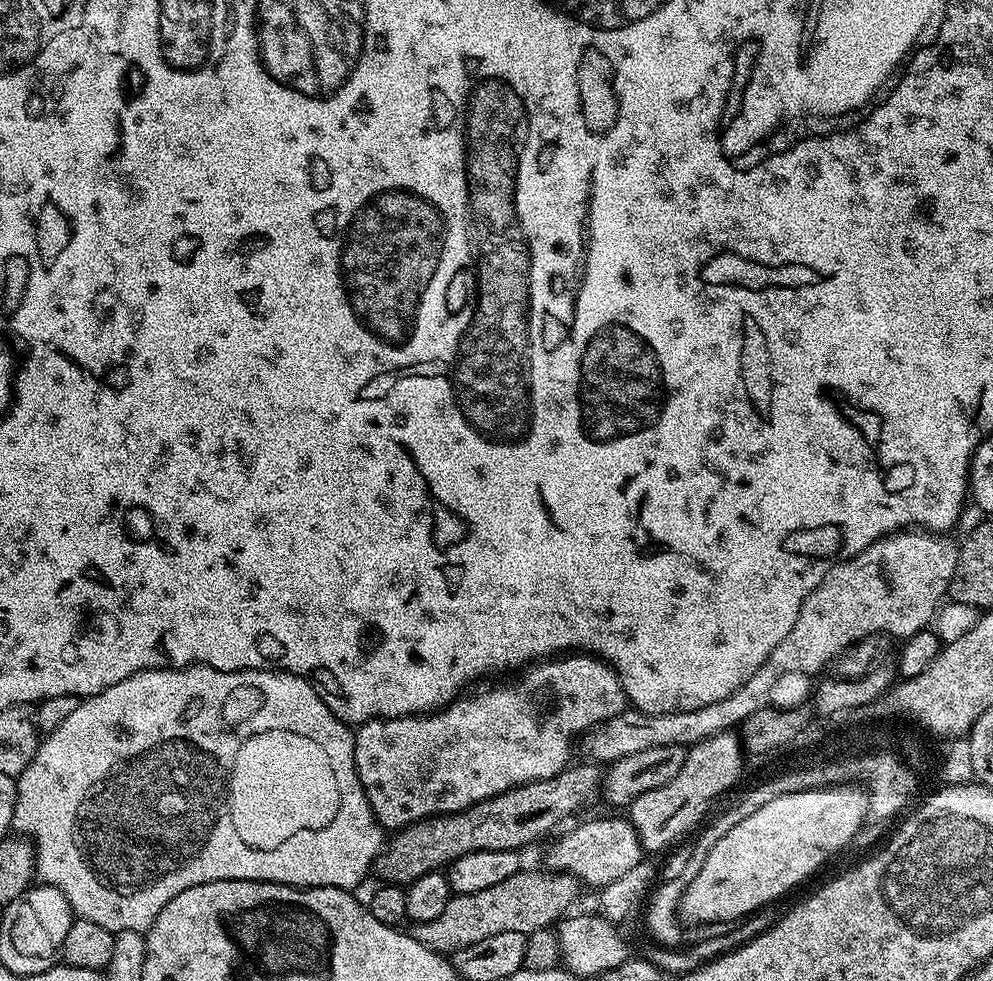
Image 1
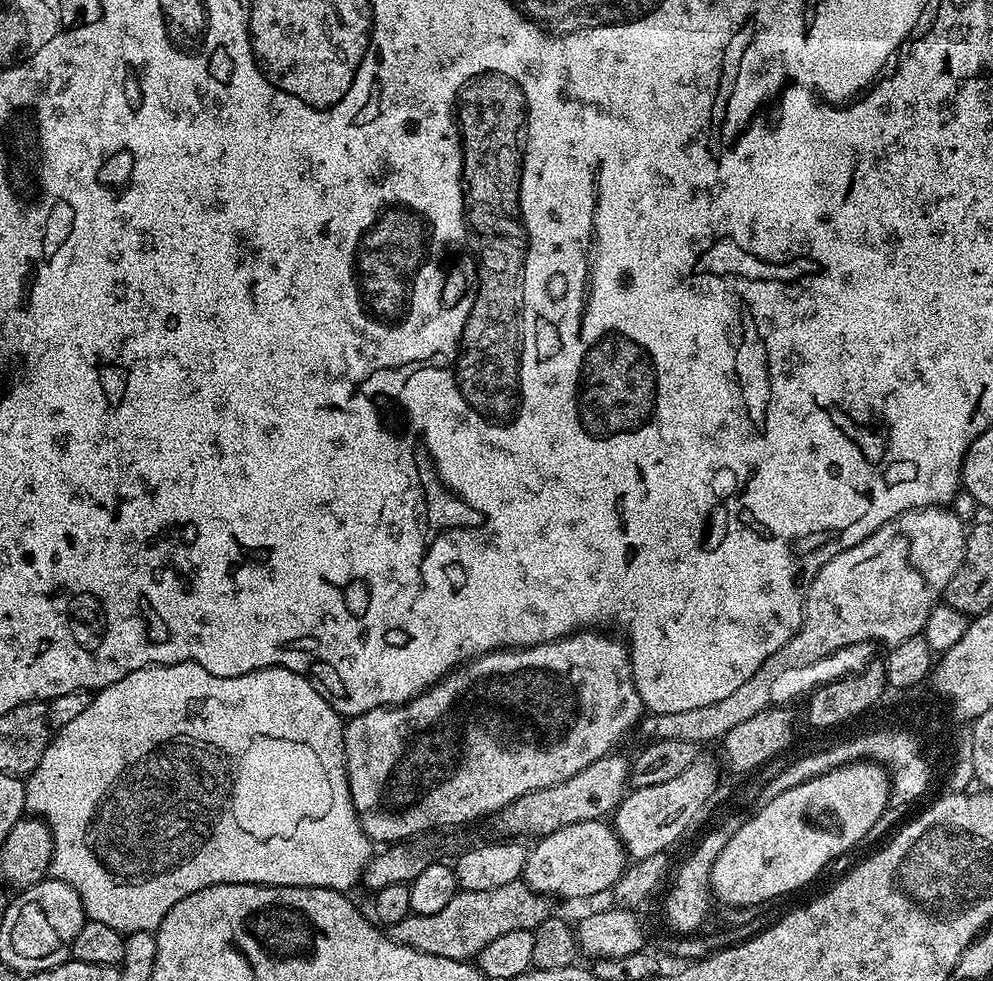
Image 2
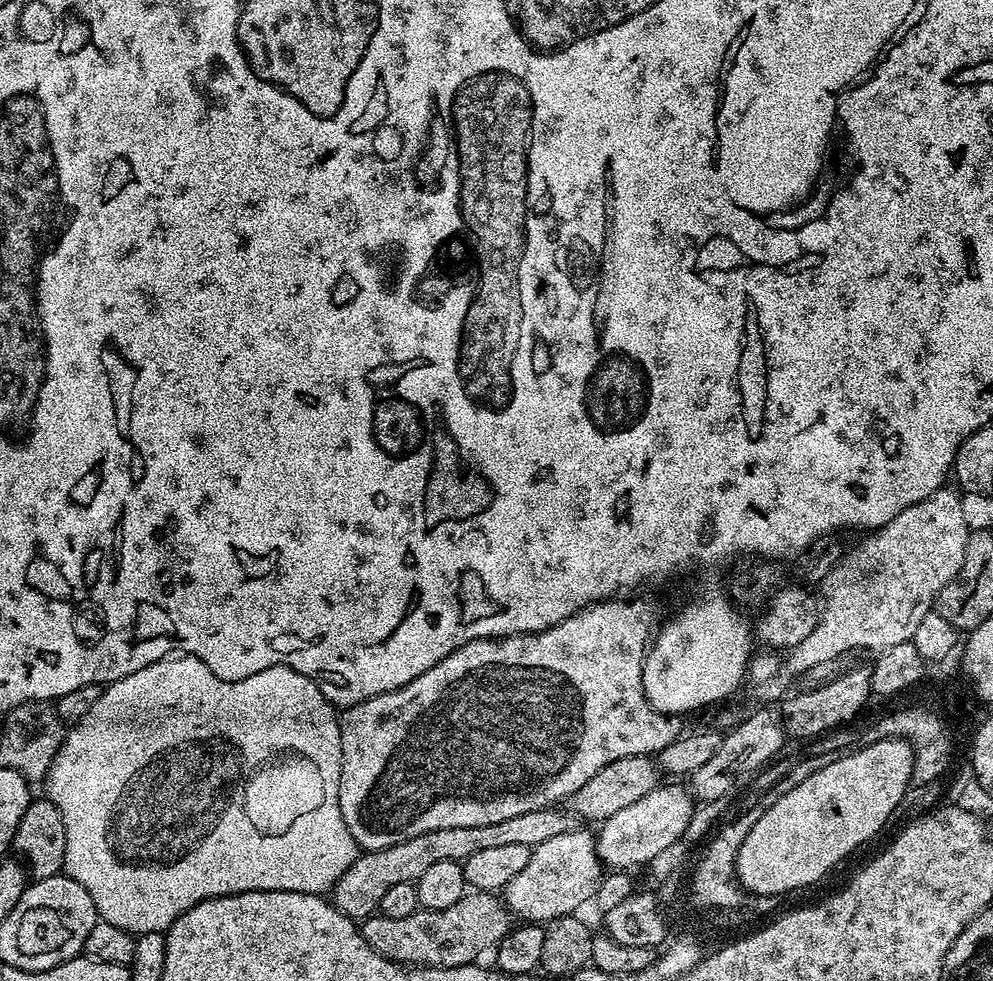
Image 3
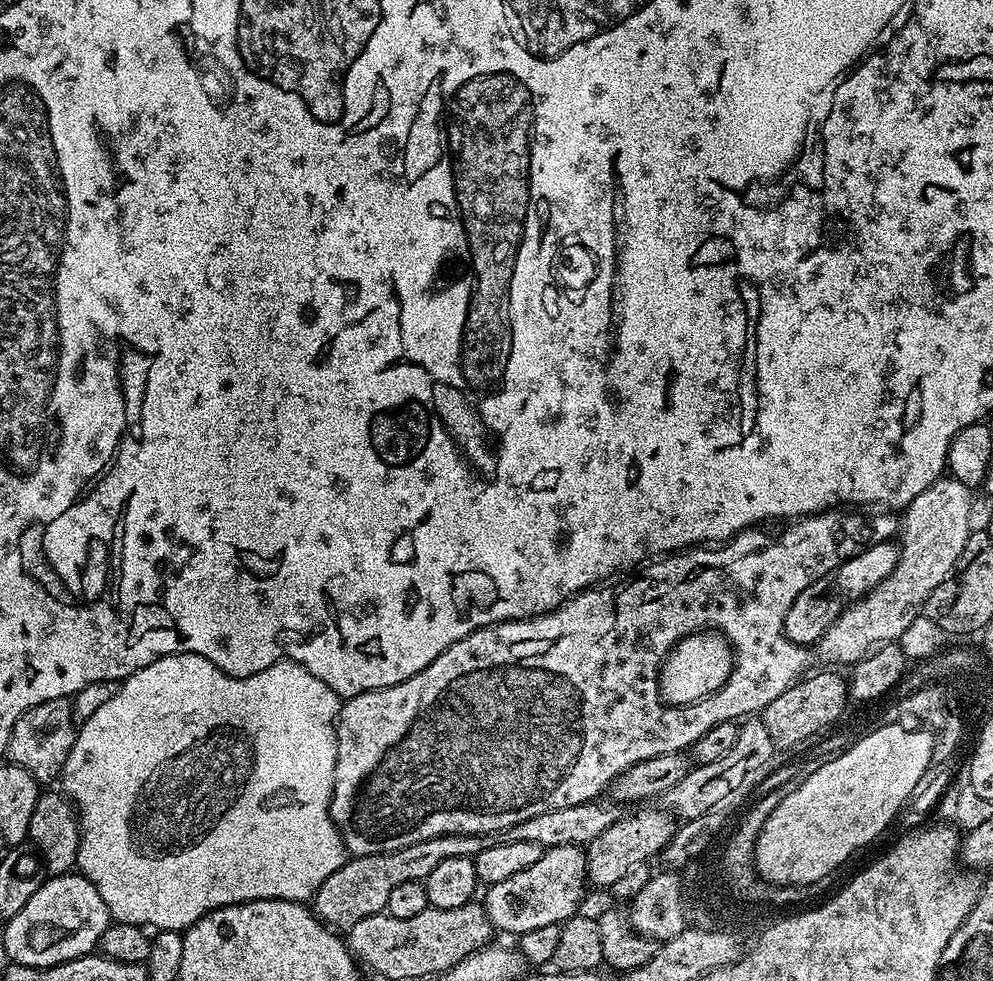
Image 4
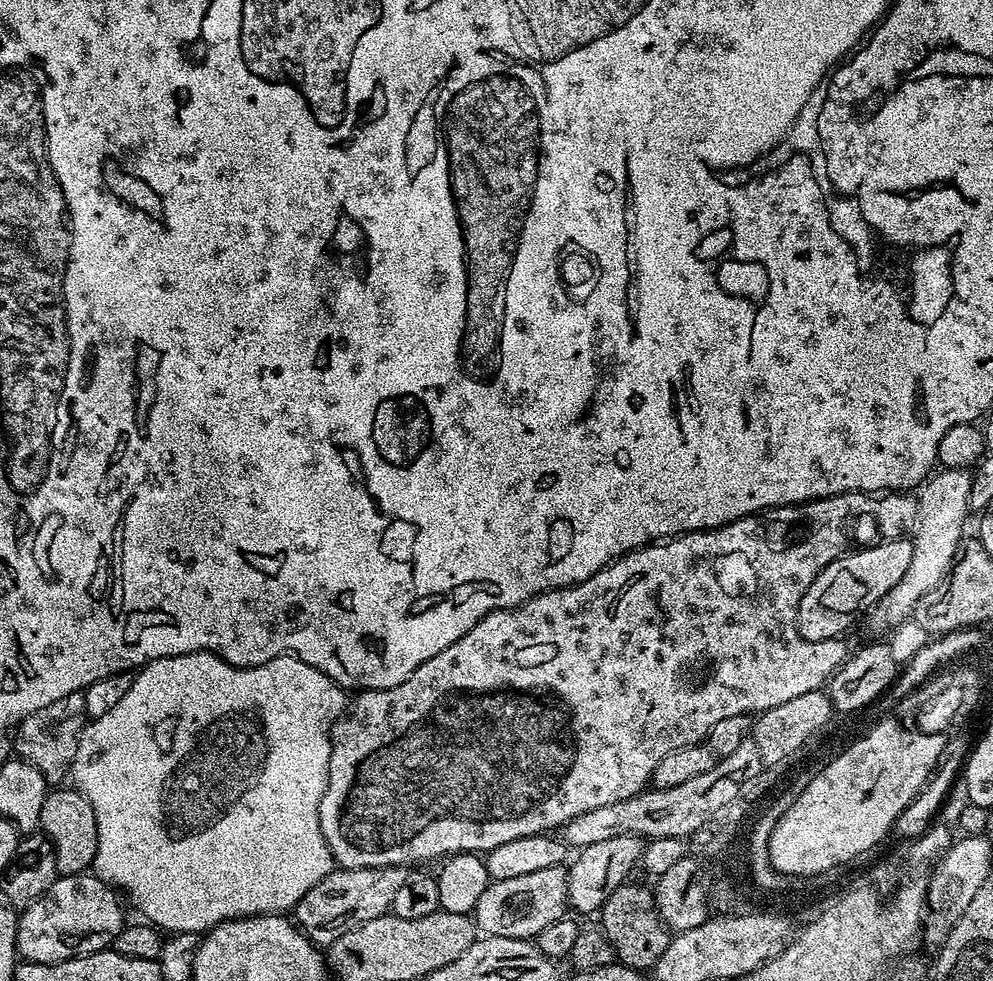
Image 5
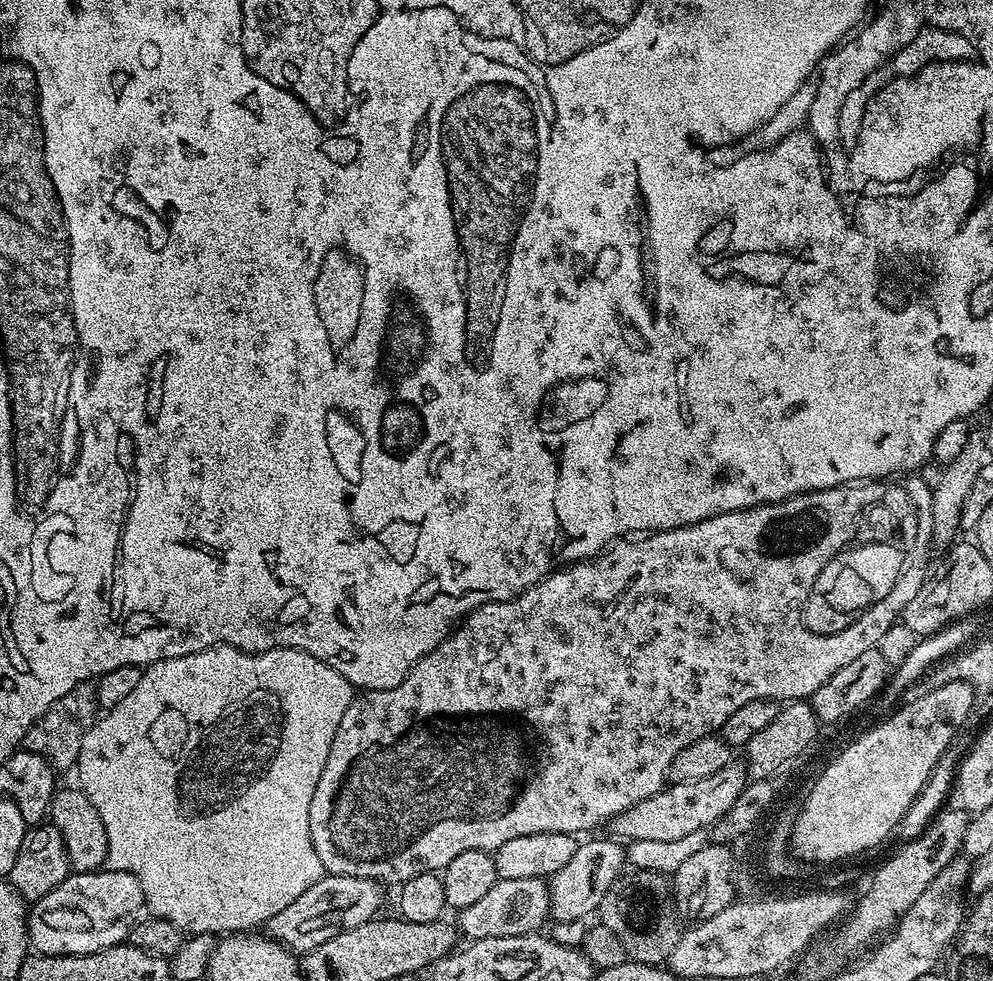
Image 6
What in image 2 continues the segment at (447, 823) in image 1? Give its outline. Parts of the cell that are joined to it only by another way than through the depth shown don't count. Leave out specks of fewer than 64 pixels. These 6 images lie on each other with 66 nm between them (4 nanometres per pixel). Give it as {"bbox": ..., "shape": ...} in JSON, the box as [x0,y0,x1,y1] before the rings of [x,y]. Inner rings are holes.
{"bbox":[495,754,630,838],"shape":[[[609,754],[598,758],[598,762],[590,762],[590,766],[574,774],[574,778],[558,782],[558,786],[534,790],[510,802],[501,812],[495,813],[497,830],[504,832],[500,834],[515,834],[520,838],[539,838],[574,822],[590,822],[611,817],[630,788],[630,760],[629,757],[620,755]]]}

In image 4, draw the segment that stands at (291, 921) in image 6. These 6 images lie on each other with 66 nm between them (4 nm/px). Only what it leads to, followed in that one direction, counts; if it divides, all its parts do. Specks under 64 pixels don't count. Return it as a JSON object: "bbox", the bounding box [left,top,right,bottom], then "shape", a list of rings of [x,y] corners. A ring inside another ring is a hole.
{"bbox":[314,835,498,930],"shape":[[[495,835],[490,836],[439,836],[428,838],[426,842],[416,842],[414,846],[406,846],[402,850],[370,854],[369,856],[352,856],[345,859],[344,864],[322,886],[318,886],[314,897],[314,911],[329,928],[347,930],[354,922],[362,922],[362,918],[379,916],[387,909],[390,893],[402,882],[425,880],[430,870],[438,867],[438,862],[446,862],[446,858],[475,858],[479,852],[494,846],[498,842]]]}

